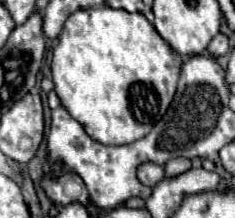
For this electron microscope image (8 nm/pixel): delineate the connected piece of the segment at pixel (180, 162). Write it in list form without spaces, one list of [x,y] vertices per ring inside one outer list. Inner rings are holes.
[[[175,157],[171,161],[165,163],[165,177],[175,177],[183,171],[189,171],[191,169],[191,161],[185,159],[185,157]]]

